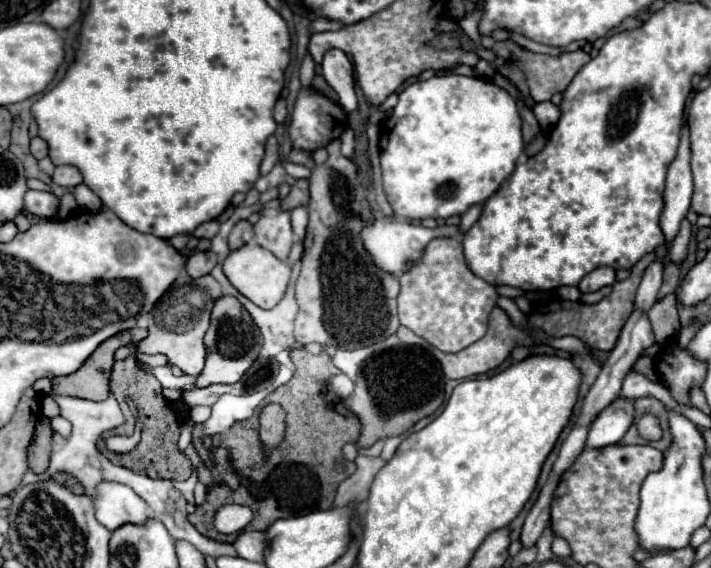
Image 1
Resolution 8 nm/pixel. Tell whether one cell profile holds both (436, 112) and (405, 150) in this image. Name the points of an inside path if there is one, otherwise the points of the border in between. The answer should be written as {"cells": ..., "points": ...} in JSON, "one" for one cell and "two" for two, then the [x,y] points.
{"cells":"one","points":[[409,158]]}

